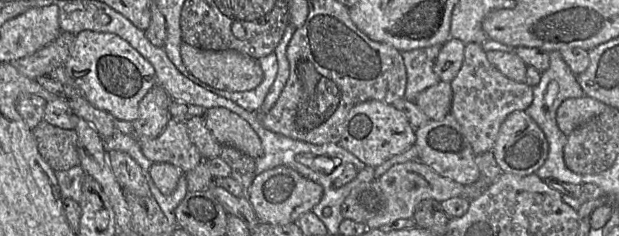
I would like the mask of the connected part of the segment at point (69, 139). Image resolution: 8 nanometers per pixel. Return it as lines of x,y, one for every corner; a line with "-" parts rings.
42,120
31,129
43,159
54,171
68,170
80,165
78,134

